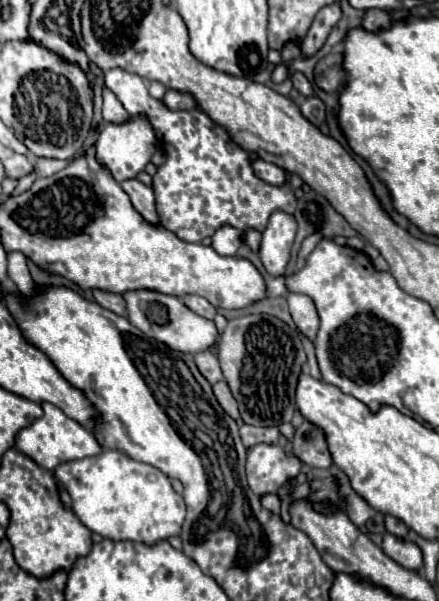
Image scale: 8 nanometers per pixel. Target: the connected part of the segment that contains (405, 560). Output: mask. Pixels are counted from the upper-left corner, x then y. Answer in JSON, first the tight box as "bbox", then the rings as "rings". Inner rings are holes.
{"bbox":[382,533,422,569],"rings":[[[384,533],[384,541],[382,541],[382,549],[384,553],[394,559],[398,565],[406,567],[406,569],[420,569],[422,567],[422,551],[418,549],[416,543],[396,537],[392,533]]]}

